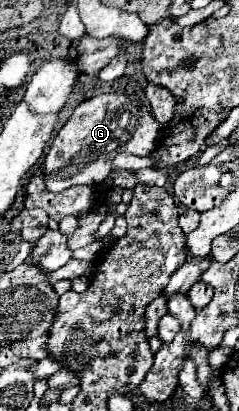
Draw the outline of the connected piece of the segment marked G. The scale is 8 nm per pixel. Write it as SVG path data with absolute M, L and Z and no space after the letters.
M102 94L96 98L90 98L74 108L70 120L62 130L52 138L48 156L46 156L46 186L52 188L52 192L66 190L74 184L98 184L104 182L110 174L112 160L116 154L128 152L134 156L150 156L152 150L158 144L158 138L162 136L162 126L158 128L158 122L154 120L148 104L140 100L136 94Z

